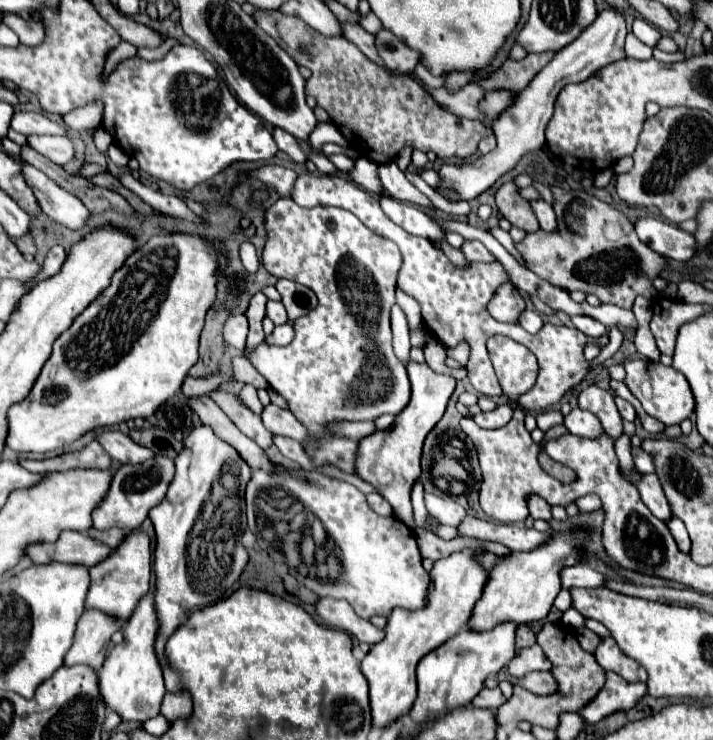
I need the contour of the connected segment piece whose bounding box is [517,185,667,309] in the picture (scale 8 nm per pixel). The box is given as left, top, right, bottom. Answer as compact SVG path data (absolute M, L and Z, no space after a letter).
M551 185L551 193L555 199L553 209L557 215L557 229L551 233L543 229L535 233L527 233L527 237L521 243L517 243L517 249L527 261L527 269L531 269L533 273L537 273L541 279L549 281L555 287L561 287L565 291L593 293L599 297L601 303L613 303L625 309L631 309L635 297L639 295L645 299L653 299L659 293L653 287L653 279L659 277L659 273L667 267L667 261L665 257L659 257L659 253L655 253L651 247L639 241L633 223L621 211L617 211L613 205L597 199L595 195L583 189L571 191Z

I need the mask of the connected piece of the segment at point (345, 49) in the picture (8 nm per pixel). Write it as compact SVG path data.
M259 11L255 21L265 33L267 23L271 23L271 37L277 39L279 47L287 51L297 65L311 69L313 75L307 79L305 93L317 99L317 105L329 113L331 121L353 149L379 165L395 161L405 147L423 153L433 151L443 161L463 161L477 153L477 143L483 137L493 135L493 129L485 127L481 121L461 119L443 111L411 77L395 77L373 61L367 61L345 37L321 37L297 17L287 17L279 11Z

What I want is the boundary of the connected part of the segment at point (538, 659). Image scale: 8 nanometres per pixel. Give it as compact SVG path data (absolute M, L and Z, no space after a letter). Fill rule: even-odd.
M539 645L521 649L509 663L509 673L517 679L521 679L529 671L549 671L549 669L551 669L551 661L545 657Z

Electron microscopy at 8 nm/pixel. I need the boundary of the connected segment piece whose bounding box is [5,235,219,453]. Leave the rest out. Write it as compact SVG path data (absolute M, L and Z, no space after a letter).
M155 235L131 253L123 267L111 277L109 287L57 337L53 353L27 399L9 409L5 447L17 453L55 451L81 439L87 431L111 427L135 417L151 417L159 405L173 397L181 389L187 371L197 363L199 333L205 313L215 299L219 257L209 251L201 237Z

